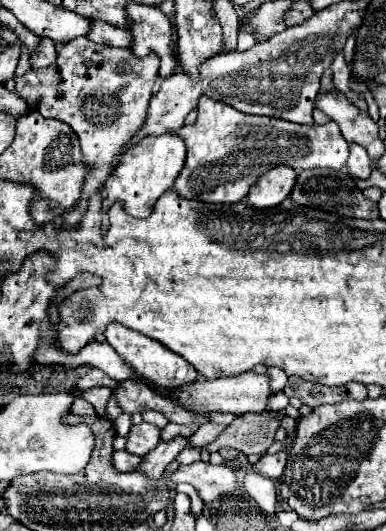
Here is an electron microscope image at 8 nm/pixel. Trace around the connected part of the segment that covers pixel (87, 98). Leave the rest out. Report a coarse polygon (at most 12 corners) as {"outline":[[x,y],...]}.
{"outline":[[78,37],[16,79],[44,117],[68,123],[88,199],[148,117],[160,59]]}

